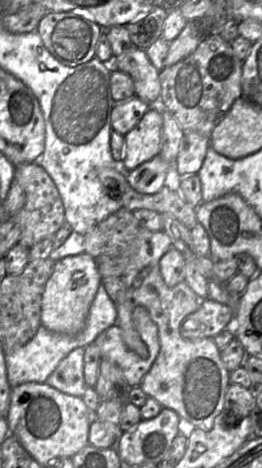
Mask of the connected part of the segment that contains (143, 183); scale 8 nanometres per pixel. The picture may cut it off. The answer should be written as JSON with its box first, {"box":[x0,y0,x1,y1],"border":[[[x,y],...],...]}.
{"box":[126,155,175,194],"border":[[[158,155],[134,170],[126,171],[126,179],[136,191],[154,194],[165,185],[172,166],[175,165],[166,162]]]}

